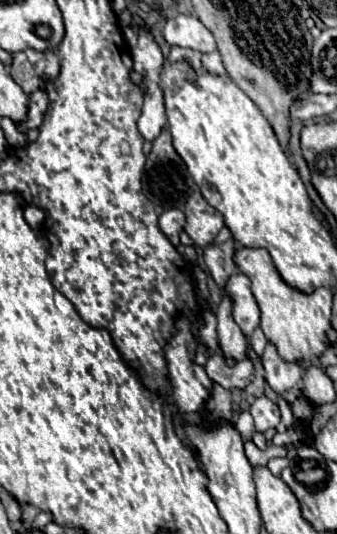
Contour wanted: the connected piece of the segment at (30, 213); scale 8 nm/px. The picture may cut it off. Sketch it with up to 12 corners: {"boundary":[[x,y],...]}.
{"boundary":[[41,207],[25,209],[25,219],[31,227],[45,221],[45,211]]}

